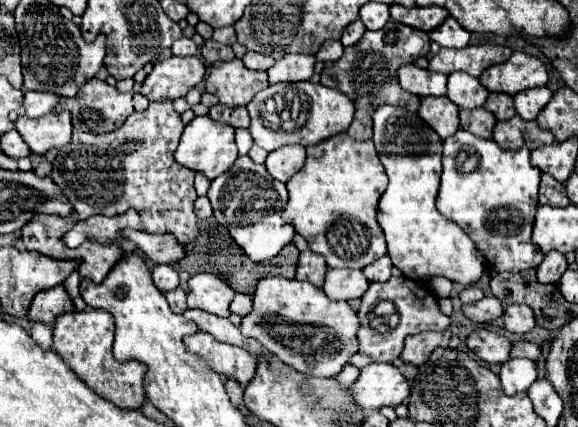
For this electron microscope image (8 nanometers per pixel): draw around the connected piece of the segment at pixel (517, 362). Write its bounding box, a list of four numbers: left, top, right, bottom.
[499,358,537,396]

